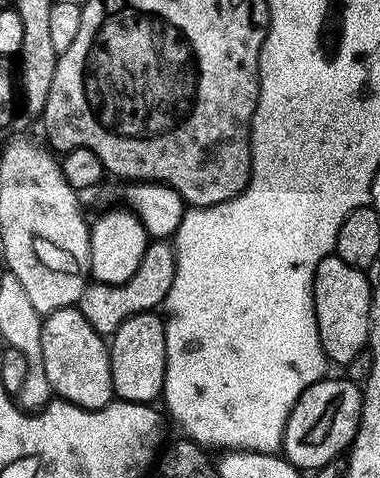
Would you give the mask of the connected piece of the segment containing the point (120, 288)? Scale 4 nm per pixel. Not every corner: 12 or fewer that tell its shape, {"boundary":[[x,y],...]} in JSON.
{"boundary":[[168,240],[148,244],[123,285],[86,284],[77,308],[96,334],[162,306],[174,278]]}

